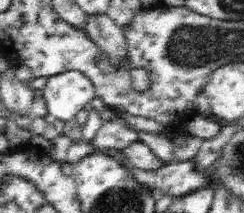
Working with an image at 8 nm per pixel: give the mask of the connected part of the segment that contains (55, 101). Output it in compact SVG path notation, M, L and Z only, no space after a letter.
M69 70L49 76L46 86L42 90L49 119L57 122L60 127L74 120L74 116L84 109L88 109L90 102L96 98L94 83L80 70Z

